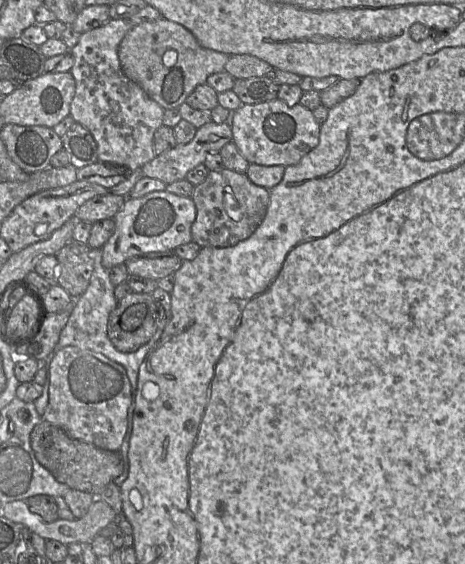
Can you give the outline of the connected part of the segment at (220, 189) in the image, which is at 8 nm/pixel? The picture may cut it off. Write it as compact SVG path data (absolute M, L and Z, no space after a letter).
M227 168L209 171L206 179L194 187L191 196L196 206L196 219L191 226L192 241L203 247L228 247L249 238L264 219L269 202L270 191L254 184L245 173Z

